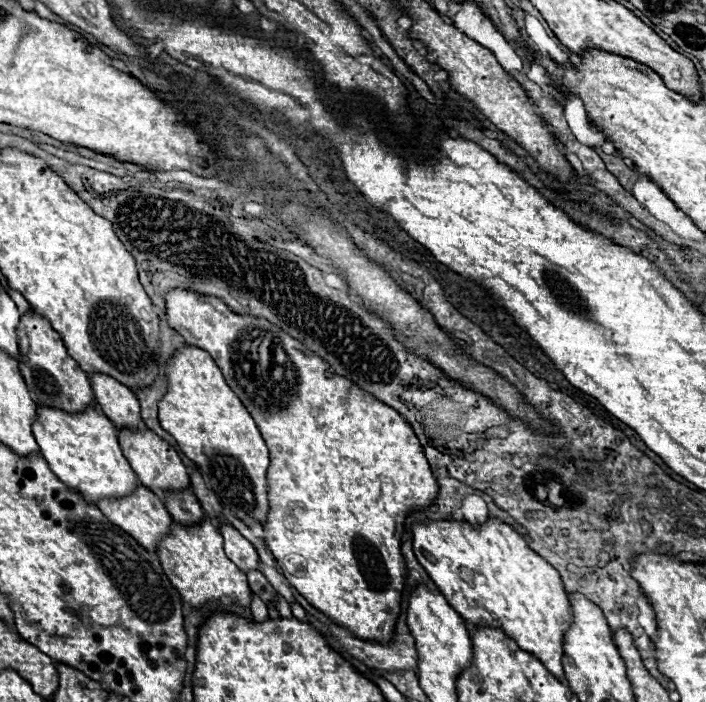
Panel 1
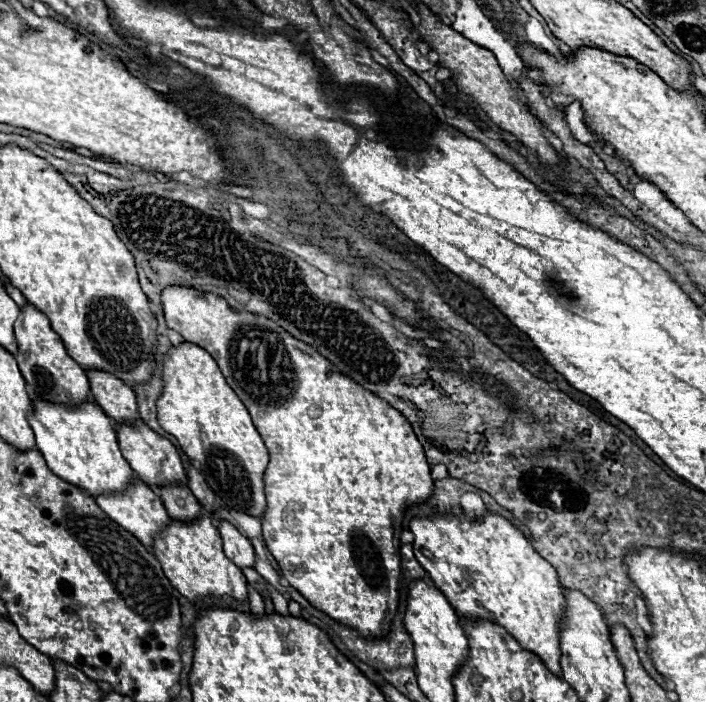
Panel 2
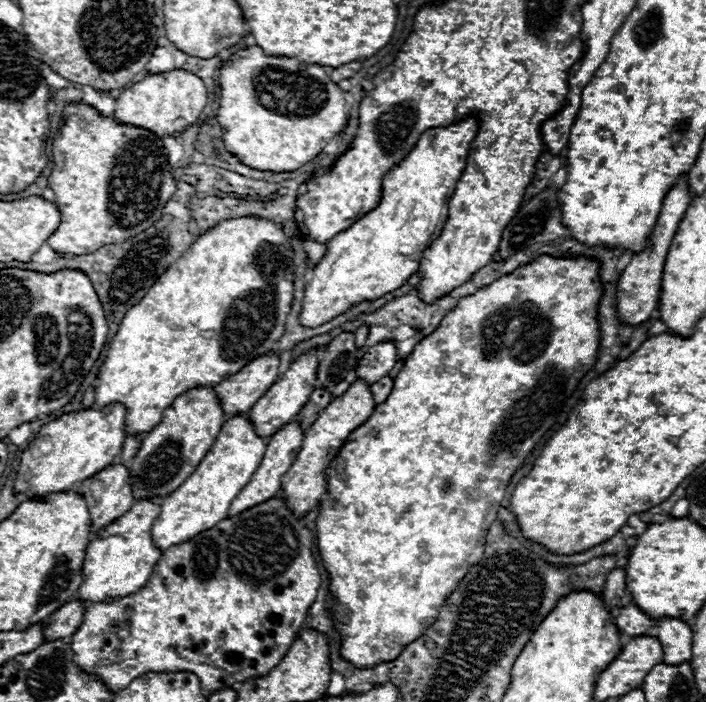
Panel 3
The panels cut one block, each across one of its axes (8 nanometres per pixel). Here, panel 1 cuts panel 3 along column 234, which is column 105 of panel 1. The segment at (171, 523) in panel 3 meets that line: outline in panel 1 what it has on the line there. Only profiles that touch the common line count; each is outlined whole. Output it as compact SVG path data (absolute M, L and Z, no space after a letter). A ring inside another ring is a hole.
M38 404L32 428L50 470L66 486L78 490L88 502L96 504L100 498L122 498L138 486L138 478L118 446L116 426L96 406L72 414Z

